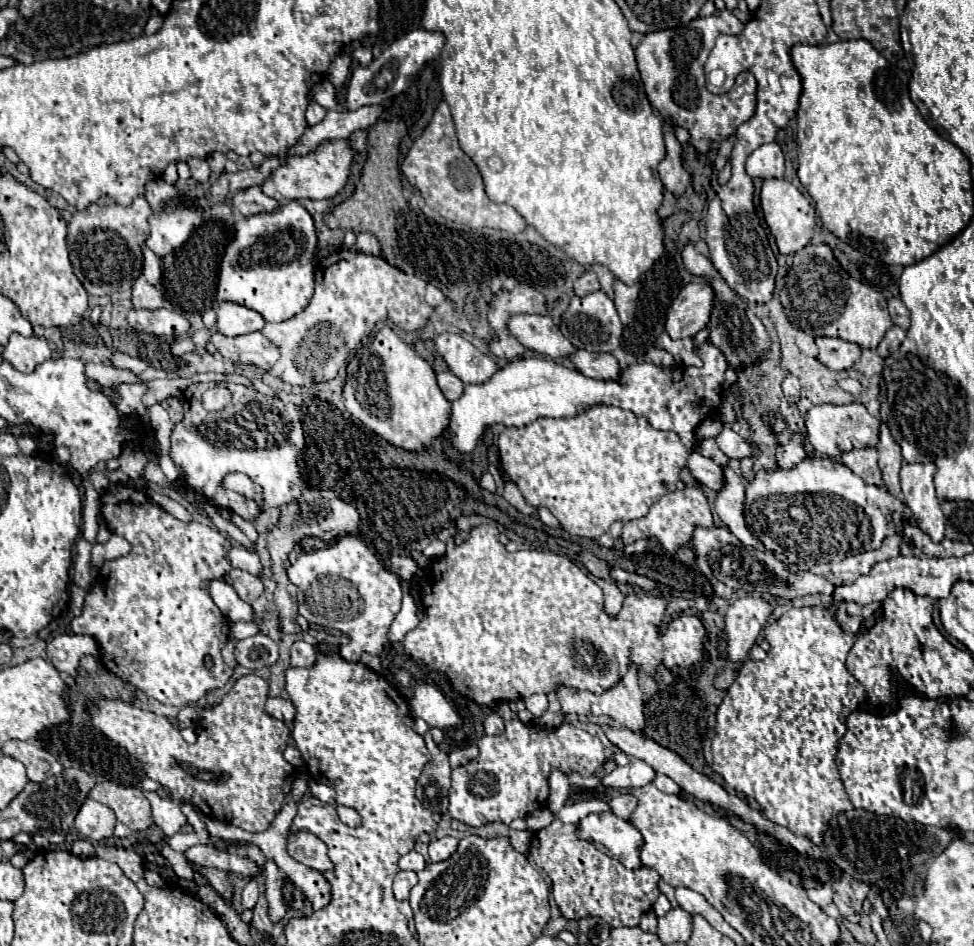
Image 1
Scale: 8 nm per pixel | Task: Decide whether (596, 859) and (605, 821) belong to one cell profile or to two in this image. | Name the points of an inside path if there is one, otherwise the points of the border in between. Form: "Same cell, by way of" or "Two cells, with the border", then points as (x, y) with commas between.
Two cells, with the border (578, 823), (577, 835), (580, 838), (583, 838), (584, 840), (589, 840), (590, 842), (594, 843)

